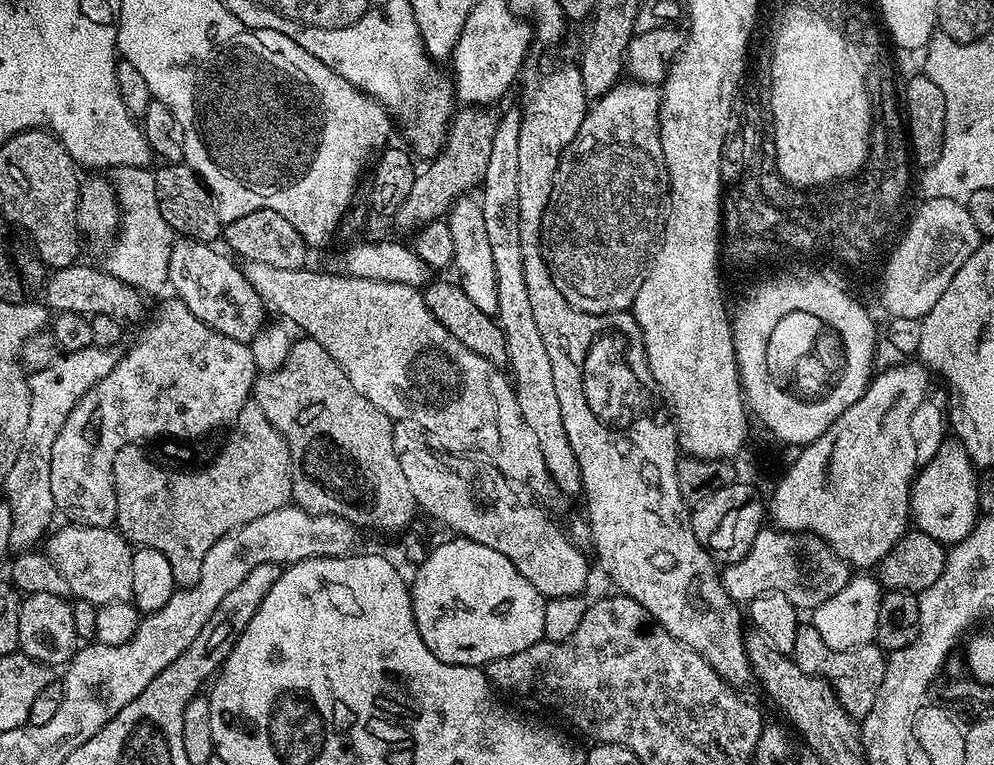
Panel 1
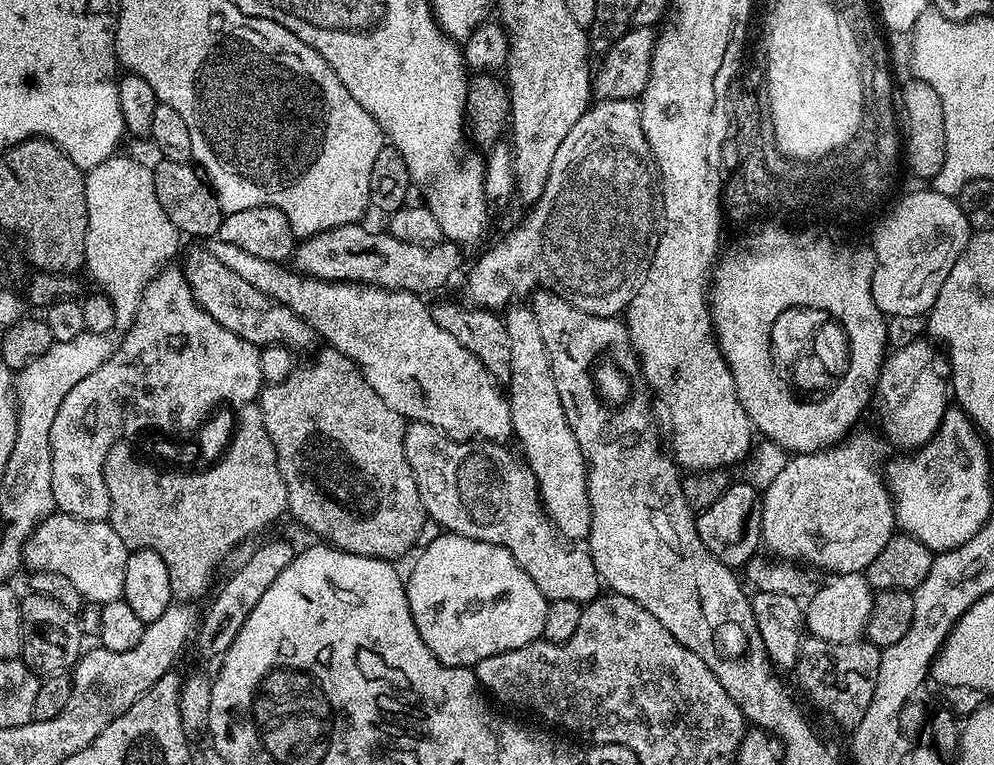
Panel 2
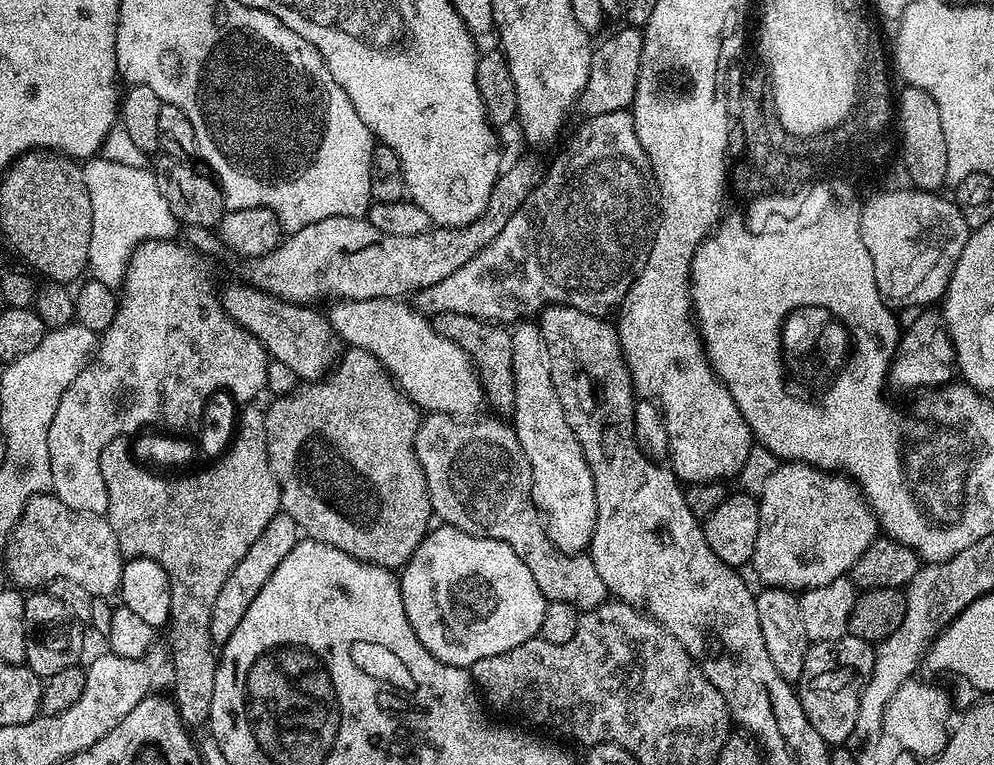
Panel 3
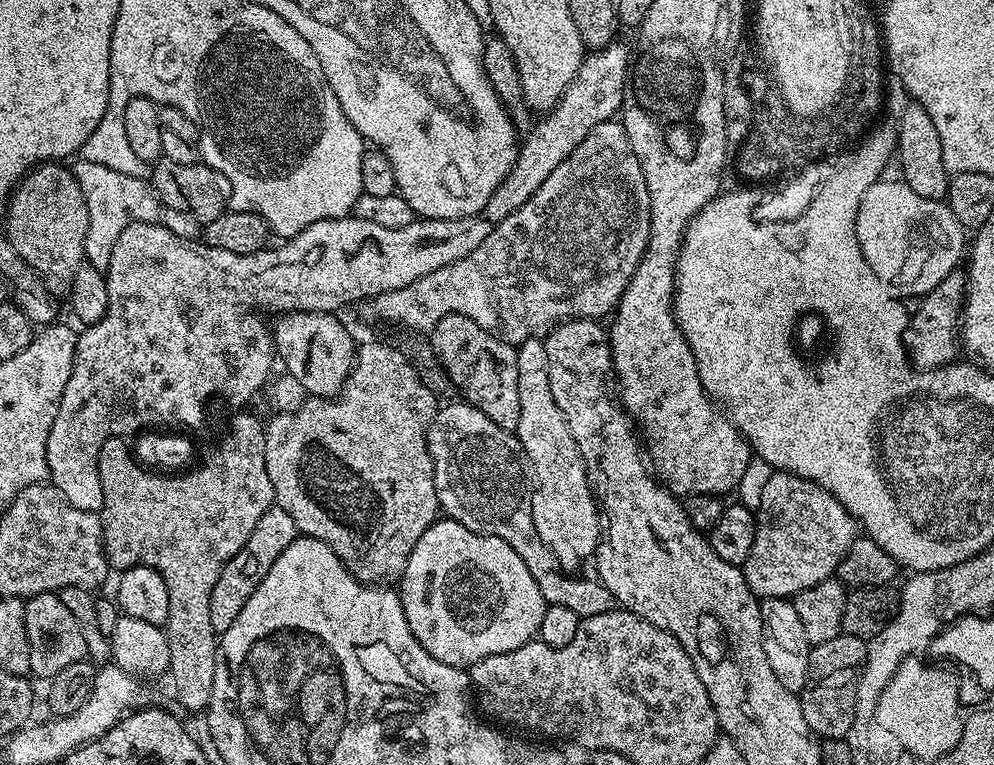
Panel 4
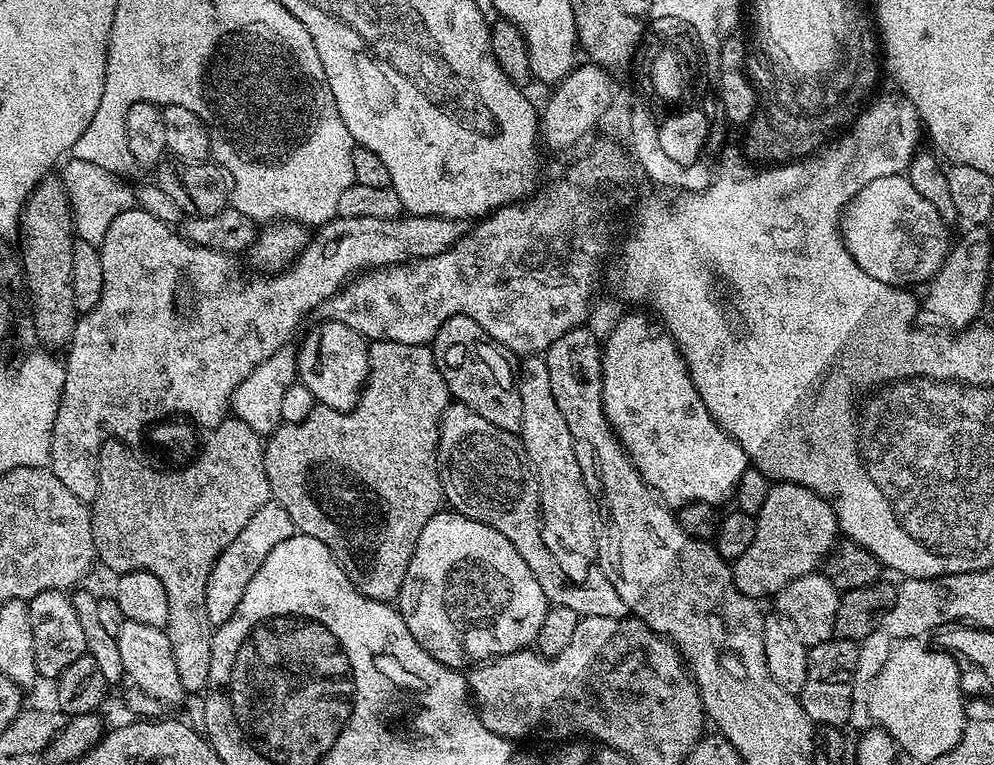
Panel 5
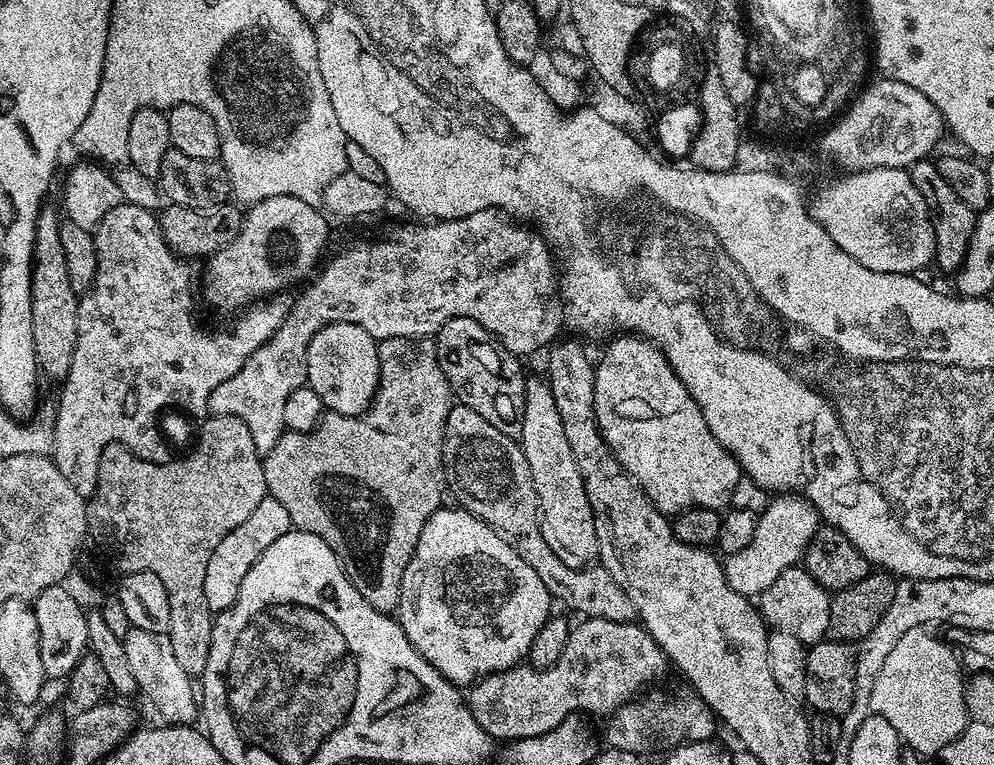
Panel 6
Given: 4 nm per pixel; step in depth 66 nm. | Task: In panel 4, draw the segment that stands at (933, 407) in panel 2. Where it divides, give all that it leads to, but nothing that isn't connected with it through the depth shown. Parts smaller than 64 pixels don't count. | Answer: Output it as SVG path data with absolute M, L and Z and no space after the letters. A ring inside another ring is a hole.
M957 270L957 271L951 272L950 274L946 274L946 278L942 278L942 282L938 282L938 286L934 286L934 290L930 290L927 296L923 297L923 299L921 299L919 303L917 303L920 305L917 306L916 312L914 308L914 311L911 313L911 315L909 315L908 329L905 330L904 332L904 343L906 345L907 351L910 353L911 363L915 365L917 369L923 370L923 368L940 368L940 367L941 367L940 369L943 369L945 366L953 363L953 361L957 359L956 344L958 348L958 341L961 339L961 336L962 336L962 305L964 302L965 283L966 283L966 276L963 271Z

